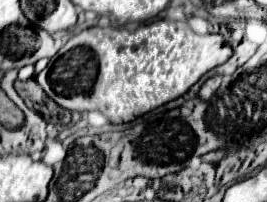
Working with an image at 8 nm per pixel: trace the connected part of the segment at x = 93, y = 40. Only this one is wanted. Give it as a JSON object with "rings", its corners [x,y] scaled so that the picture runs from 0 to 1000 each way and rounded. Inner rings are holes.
{"rings":[[[573,99],[513,129],[506,149],[423,139],[423,129],[348,129],[281,168],[176,317],[176,337],[131,366],[131,406],[169,446],[169,465],[251,545],[363,545],[401,574],[423,614],[491,604],[528,564],[551,564],[670,475],[685,475],[768,356],[843,317],[873,277],[873,238],[828,168],[730,168],[700,109],[648,99]]]}

